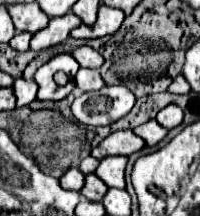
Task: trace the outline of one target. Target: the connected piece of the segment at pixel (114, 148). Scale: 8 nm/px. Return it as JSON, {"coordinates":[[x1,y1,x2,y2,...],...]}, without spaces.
{"coordinates":[[115,131,109,137,105,137,91,155,97,159,109,157,109,155,131,155,135,151,141,151,145,147,145,141,137,137,133,131]]}

